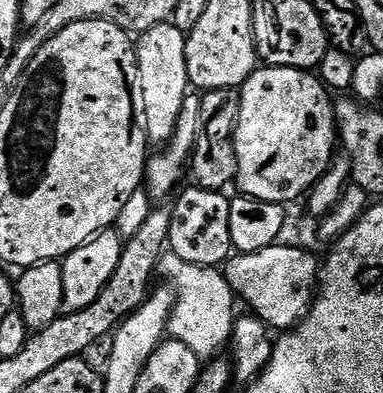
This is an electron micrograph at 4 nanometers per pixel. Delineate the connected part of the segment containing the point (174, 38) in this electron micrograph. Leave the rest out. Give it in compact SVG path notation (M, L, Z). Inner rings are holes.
M171 22L151 26L151 30L136 37L139 86L143 86L143 122L150 145L164 146L175 134L179 110L183 110L185 97L191 92L187 74L187 36Z

